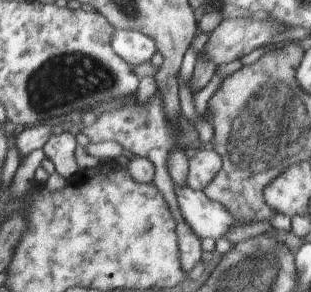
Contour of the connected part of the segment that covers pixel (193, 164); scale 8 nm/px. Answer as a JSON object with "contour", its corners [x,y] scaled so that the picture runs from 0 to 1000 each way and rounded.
{"contour":[[[640,507],[630,527],[605,545],[605,589],[601,589],[601,637],[627,647],[630,654],[653,654],[659,640],[672,637],[698,596],[714,582],[714,534],[704,534],[691,510]]]}

